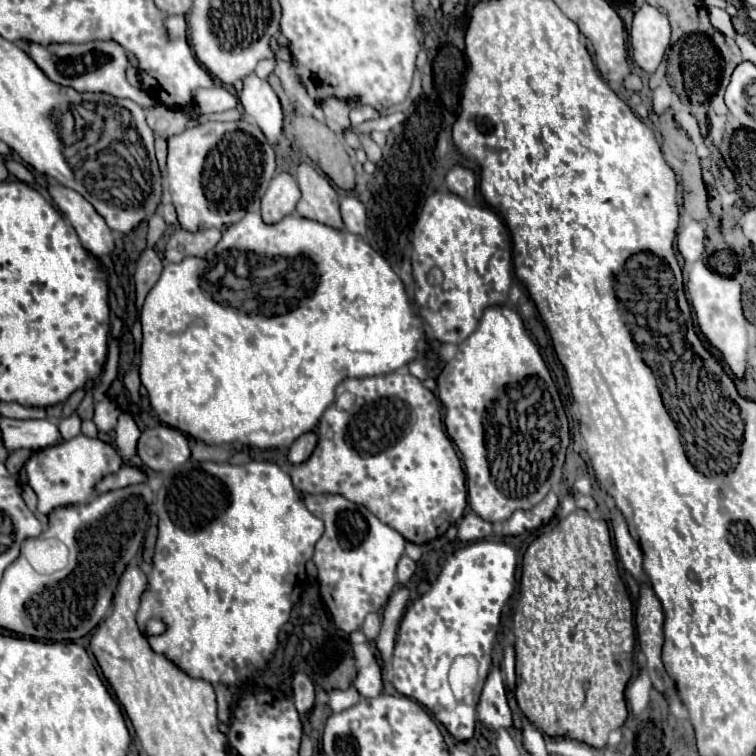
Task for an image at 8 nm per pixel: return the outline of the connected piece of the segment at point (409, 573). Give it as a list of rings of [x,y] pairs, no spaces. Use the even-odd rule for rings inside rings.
[[[403,554],[399,564],[397,564],[397,580],[399,580],[399,584],[409,584],[409,580],[415,574],[415,568],[417,568],[417,564],[407,554]]]

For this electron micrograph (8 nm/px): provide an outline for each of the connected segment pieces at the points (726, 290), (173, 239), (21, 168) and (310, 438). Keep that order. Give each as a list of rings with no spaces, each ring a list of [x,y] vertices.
[[[697,260],[687,276],[687,300],[697,316],[701,332],[721,352],[723,362],[743,378],[747,366],[747,320],[741,310],[741,282],[729,276],[721,276],[707,266],[705,260]]]
[[[175,228],[165,244],[165,260],[167,262],[181,262],[187,256],[205,256],[207,250],[211,250],[221,238],[221,232],[217,228],[201,230],[201,232],[189,232],[183,228]]]
[[[15,160],[5,161],[5,165],[11,175],[26,183],[33,183],[33,174],[20,162]]]
[[[307,432],[303,434],[301,438],[297,438],[293,442],[293,446],[289,448],[287,452],[287,462],[291,466],[297,466],[297,464],[303,464],[305,460],[309,460],[309,456],[313,454],[313,448],[317,446],[317,434],[315,432]]]

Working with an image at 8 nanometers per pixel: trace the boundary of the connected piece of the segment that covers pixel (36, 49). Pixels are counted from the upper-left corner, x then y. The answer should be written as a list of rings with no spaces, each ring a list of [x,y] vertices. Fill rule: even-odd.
[[[27,42],[27,54],[45,72],[49,80],[61,86],[71,86],[77,92],[105,92],[115,98],[129,98],[143,108],[155,106],[153,98],[125,80],[125,68],[129,66],[125,50],[117,42],[85,42],[85,44],[35,44]]]

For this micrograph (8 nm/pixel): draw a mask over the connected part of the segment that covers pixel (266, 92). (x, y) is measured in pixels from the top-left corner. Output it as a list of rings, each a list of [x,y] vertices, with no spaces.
[[[249,74],[239,96],[245,114],[263,130],[265,138],[275,146],[283,138],[283,108],[267,80]]]

